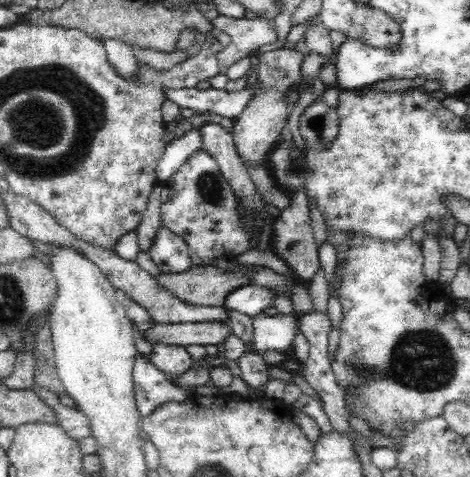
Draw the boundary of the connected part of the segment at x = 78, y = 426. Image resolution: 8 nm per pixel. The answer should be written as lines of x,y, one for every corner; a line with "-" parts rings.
34,385
31,388
39,394
39,397
57,412
58,424
66,431
66,434
74,440
82,440
90,436
90,425
86,417
78,409
64,406
56,397
55,393
50,392
44,387

